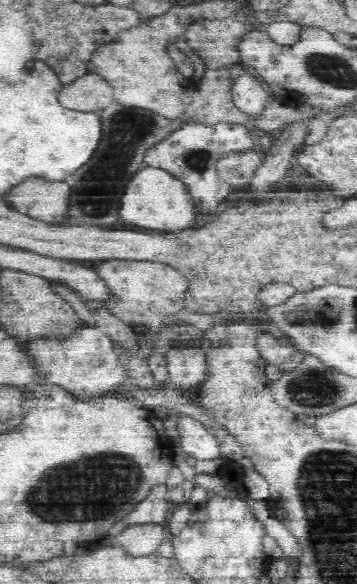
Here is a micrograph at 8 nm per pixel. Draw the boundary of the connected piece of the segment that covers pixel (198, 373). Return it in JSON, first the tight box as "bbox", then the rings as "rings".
{"bbox":[163,341,205,393],"rings":[[[195,341],[185,344],[183,348],[169,342],[169,348],[163,353],[167,360],[168,376],[173,383],[181,386],[181,393],[197,384],[205,375],[205,353]]]}

